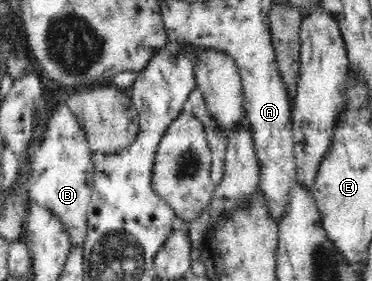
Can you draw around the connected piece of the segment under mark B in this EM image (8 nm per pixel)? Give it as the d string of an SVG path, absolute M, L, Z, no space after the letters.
M58 103L48 119L40 146L34 151L26 185L30 199L52 210L62 221L70 243L82 249L87 236L87 209L93 190L95 159L76 116L65 103Z

